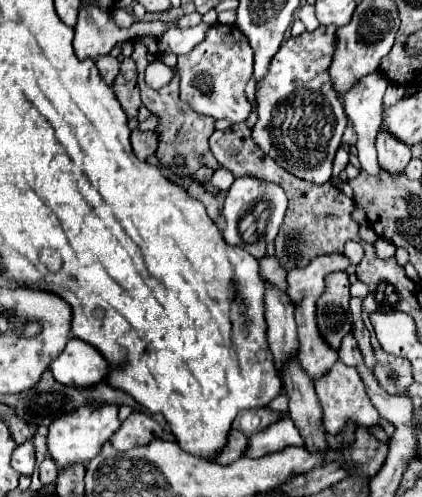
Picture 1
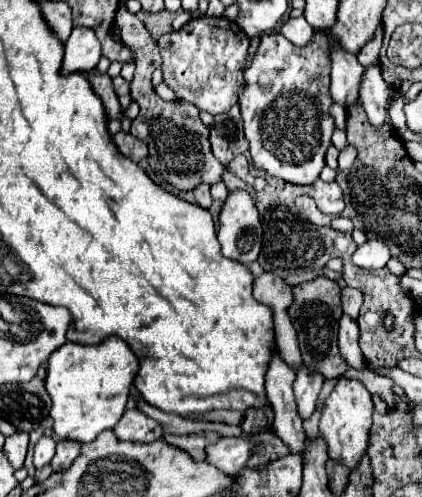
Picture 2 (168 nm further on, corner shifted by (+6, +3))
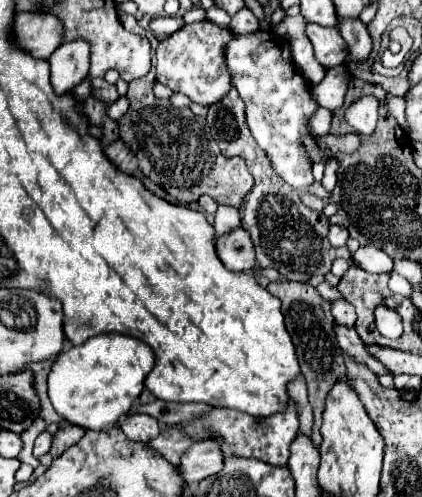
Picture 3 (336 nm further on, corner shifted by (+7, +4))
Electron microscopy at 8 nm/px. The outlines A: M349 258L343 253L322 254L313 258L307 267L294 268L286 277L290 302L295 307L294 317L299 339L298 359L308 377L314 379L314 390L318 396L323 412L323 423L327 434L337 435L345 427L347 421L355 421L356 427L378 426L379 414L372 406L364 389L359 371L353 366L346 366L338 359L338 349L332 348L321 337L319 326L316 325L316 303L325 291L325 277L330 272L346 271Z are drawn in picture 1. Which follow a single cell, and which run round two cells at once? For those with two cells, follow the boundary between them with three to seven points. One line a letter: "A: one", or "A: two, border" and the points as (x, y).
A: two, border (337, 358), (325, 373), (314, 379)

